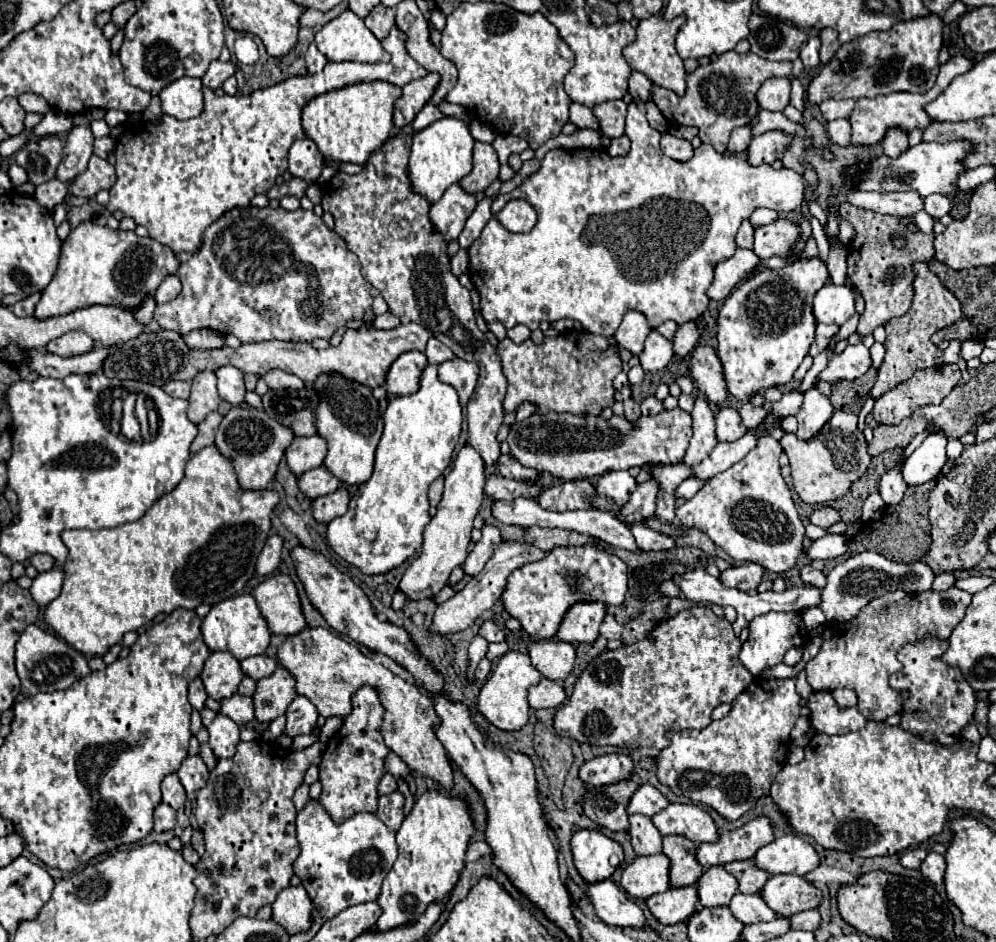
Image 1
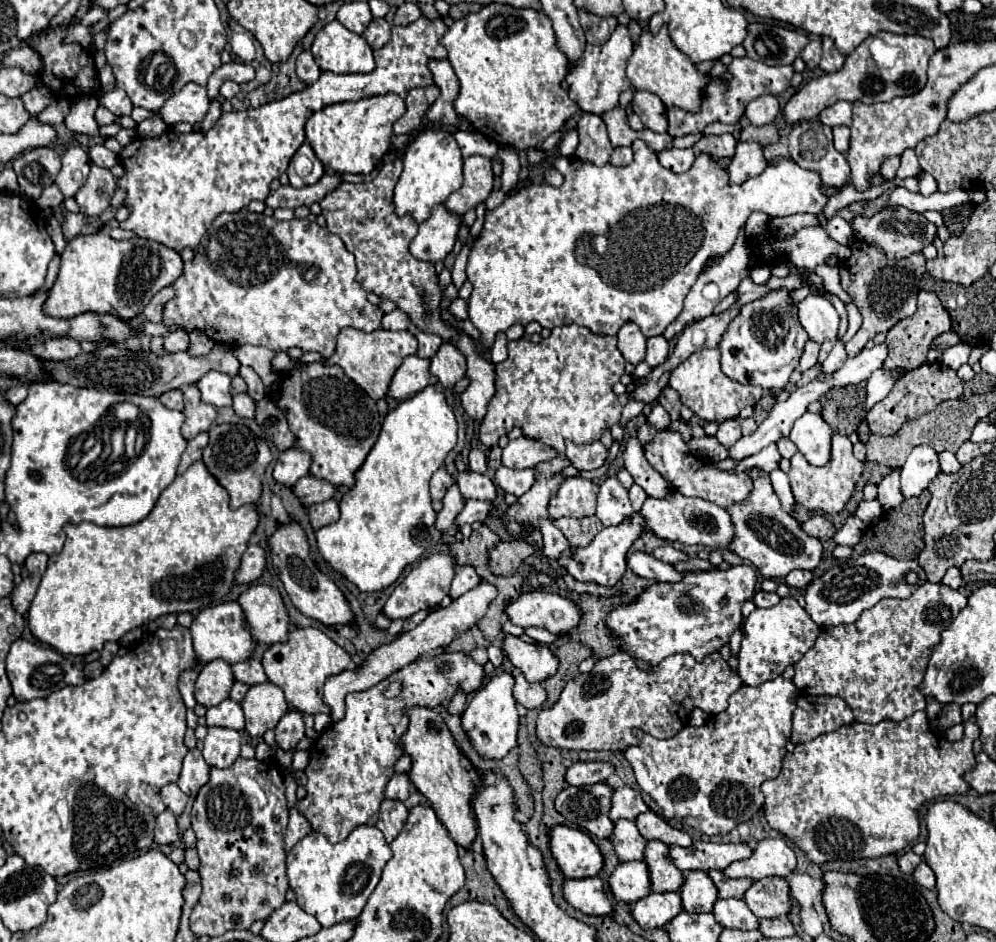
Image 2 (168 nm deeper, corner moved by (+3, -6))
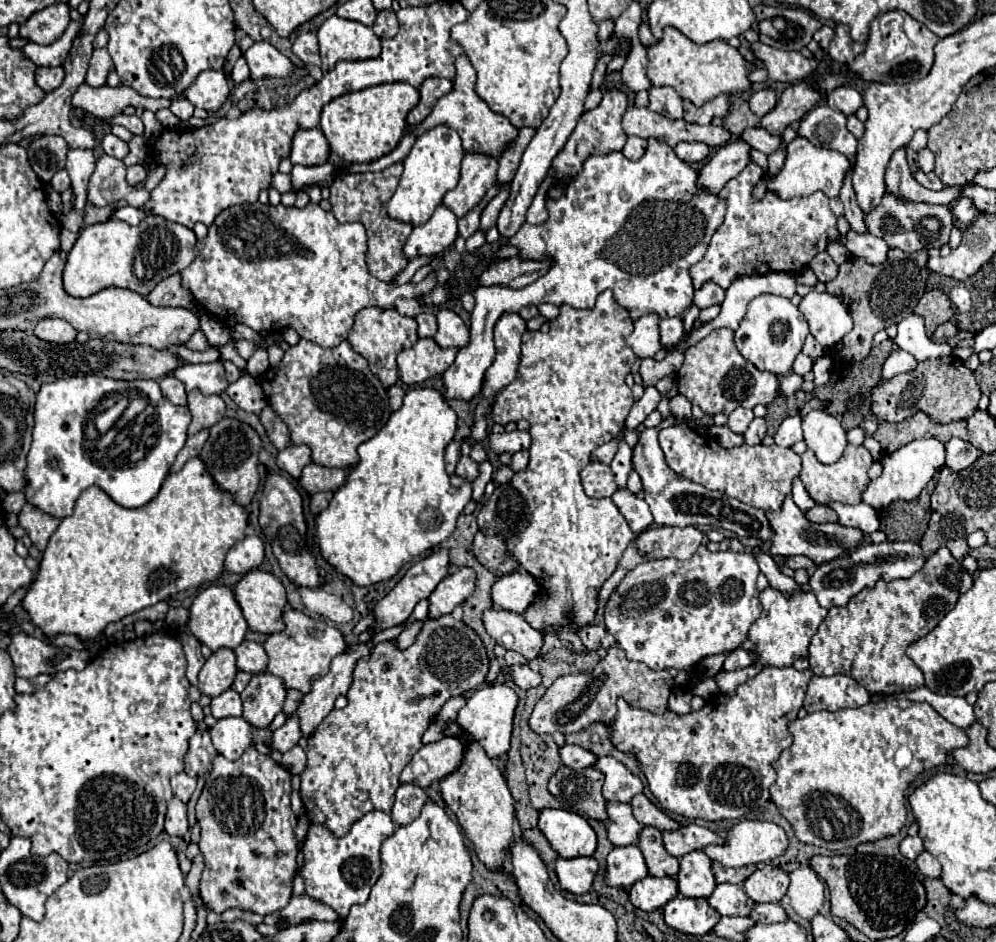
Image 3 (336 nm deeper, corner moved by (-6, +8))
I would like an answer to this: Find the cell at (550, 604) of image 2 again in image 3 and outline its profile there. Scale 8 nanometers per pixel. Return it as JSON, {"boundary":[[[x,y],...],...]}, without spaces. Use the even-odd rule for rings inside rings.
{"boundary":[[[514,570],[494,582],[492,602],[508,612],[522,614],[530,606],[530,600],[534,600],[536,592],[538,584],[534,584],[534,578],[524,570]]]}

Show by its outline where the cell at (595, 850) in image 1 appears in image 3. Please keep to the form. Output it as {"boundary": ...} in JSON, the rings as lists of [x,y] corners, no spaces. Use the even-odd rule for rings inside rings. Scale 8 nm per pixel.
{"boundary":[[[540,810],[538,828],[558,852],[560,858],[592,856],[596,850],[596,834],[590,824],[576,812]]]}

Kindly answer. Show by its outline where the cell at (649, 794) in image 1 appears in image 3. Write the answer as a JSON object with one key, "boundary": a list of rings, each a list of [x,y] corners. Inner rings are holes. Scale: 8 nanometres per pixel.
{"boundary":[[[598,758],[594,762],[594,768],[604,774],[604,786],[602,796],[610,802],[630,802],[632,796],[642,792],[642,782],[638,776],[634,776],[630,770],[626,770],[624,764],[620,764],[616,758]]]}

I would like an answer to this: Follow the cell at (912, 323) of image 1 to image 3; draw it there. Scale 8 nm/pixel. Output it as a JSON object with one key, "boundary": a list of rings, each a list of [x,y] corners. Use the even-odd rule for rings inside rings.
{"boundary":[[[942,290],[926,292],[922,296],[922,300],[918,302],[918,306],[916,306],[914,312],[920,314],[926,320],[926,332],[928,332],[928,336],[932,336],[932,332],[936,330],[936,326],[948,322],[954,316],[952,304],[950,304],[948,296]]]}

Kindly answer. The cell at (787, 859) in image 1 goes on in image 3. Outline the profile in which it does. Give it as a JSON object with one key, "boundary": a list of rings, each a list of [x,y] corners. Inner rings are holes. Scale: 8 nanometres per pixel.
{"boundary":[[[740,820],[736,826],[732,826],[728,830],[726,842],[720,846],[706,846],[704,852],[710,860],[720,862],[722,866],[728,868],[740,868],[740,866],[748,866],[748,864],[758,864],[758,862],[770,862],[776,856],[784,854],[784,850],[788,848],[788,838],[784,834],[784,830],[780,826],[776,826],[774,822],[760,822],[760,820]]]}

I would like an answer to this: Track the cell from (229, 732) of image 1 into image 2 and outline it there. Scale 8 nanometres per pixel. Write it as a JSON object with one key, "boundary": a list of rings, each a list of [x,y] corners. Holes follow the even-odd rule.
{"boundary":[[[209,726],[203,744],[203,758],[209,766],[229,768],[239,758],[241,734],[231,728]]]}

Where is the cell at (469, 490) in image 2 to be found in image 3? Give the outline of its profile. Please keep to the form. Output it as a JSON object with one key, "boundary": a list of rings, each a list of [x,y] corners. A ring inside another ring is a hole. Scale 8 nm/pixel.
{"boundary":[[[462,456],[458,460],[458,466],[456,466],[454,474],[460,476],[460,478],[466,478],[468,482],[474,482],[474,478],[478,476],[478,464],[470,456]]]}

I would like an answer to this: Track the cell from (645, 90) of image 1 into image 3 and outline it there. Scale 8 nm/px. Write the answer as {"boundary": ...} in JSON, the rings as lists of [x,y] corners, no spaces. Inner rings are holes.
{"boundary":[[[652,86],[650,88],[650,106],[652,112],[658,112],[666,118],[682,118],[682,98],[674,88]]]}

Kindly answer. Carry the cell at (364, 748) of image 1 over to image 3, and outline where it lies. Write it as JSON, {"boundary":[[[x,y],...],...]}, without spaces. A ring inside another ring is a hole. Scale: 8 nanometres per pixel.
{"boundary":[[[450,614],[434,620],[424,620],[414,644],[400,650],[396,640],[374,644],[370,656],[360,658],[352,672],[352,684],[346,692],[348,704],[342,710],[332,710],[326,720],[308,738],[306,768],[300,774],[300,796],[304,812],[312,824],[324,824],[336,838],[346,836],[350,826],[366,812],[382,810],[390,814],[394,792],[400,786],[400,772],[412,760],[414,752],[422,746],[422,734],[428,730],[430,720],[452,696],[462,696],[484,684],[488,674],[488,656],[478,634]]]}

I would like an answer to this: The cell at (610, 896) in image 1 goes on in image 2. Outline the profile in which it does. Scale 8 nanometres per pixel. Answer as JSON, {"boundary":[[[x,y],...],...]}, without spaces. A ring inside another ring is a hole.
{"boundary":[[[583,878],[583,880],[565,880],[563,884],[565,900],[587,916],[613,916],[615,904],[611,898],[603,896],[603,880]]]}

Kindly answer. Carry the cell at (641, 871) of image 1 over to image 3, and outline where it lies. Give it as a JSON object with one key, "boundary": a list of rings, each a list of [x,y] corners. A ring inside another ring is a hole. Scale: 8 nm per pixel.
{"boundary":[[[636,844],[612,848],[612,852],[606,856],[604,880],[608,878],[610,886],[628,890],[630,884],[634,884],[646,876],[648,876],[646,862],[644,862],[644,856]]]}

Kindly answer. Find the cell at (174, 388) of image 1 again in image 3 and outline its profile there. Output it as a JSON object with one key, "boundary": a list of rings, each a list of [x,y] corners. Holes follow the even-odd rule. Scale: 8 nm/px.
{"boundary":[[[166,376],[160,380],[160,388],[162,388],[162,394],[172,404],[186,406],[186,390],[184,390],[184,384],[180,380],[174,380],[174,376]]]}

